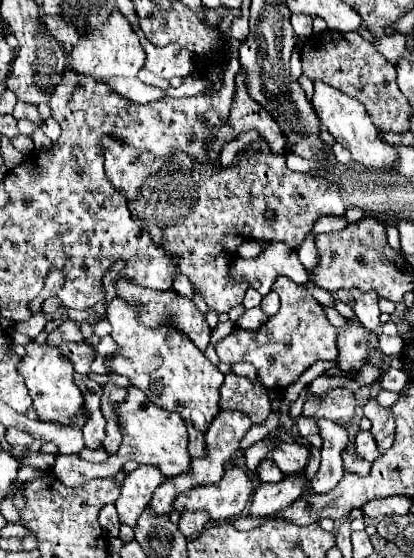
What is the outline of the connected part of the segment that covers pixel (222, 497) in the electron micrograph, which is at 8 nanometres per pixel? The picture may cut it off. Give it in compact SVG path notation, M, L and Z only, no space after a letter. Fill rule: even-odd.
M230 466L218 484L182 492L182 496L174 500L174 512L182 514L184 510L204 510L210 514L212 522L232 522L244 512L250 496L252 480L242 468Z

